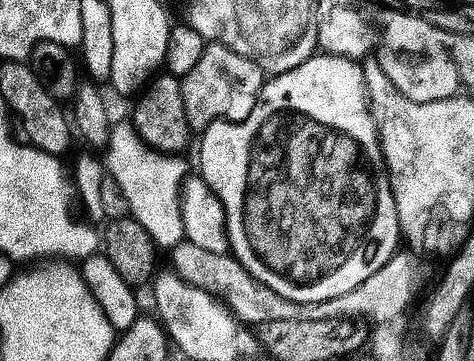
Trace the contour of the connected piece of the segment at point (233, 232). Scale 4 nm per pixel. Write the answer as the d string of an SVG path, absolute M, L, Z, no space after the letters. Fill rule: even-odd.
M314 56L306 64L294 68L294 72L277 74L265 81L264 91L256 105L256 114L244 122L244 126L216 126L212 134L202 134L200 142L200 170L202 179L216 194L226 212L228 221L228 244L231 253L245 268L246 272L267 288L278 292L298 305L309 307L320 302L334 300L365 284L370 276L385 268L388 261L401 249L402 235L398 208L392 195L392 177L384 162L380 146L379 128L369 104L368 88L364 82L364 71L351 58L335 56Z

